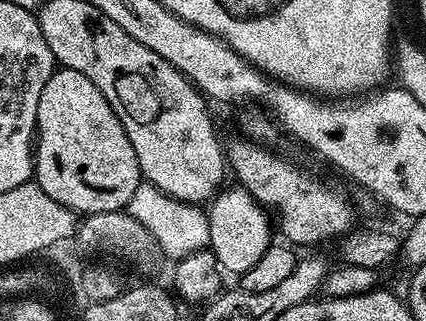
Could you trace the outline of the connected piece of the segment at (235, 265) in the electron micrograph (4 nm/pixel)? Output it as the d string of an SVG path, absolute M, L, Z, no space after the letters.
M232 185L230 189L226 187L217 192L216 198L211 200L207 208L207 213L210 225L208 247L223 272L228 271L234 277L244 275L272 245L271 216L244 187Z

